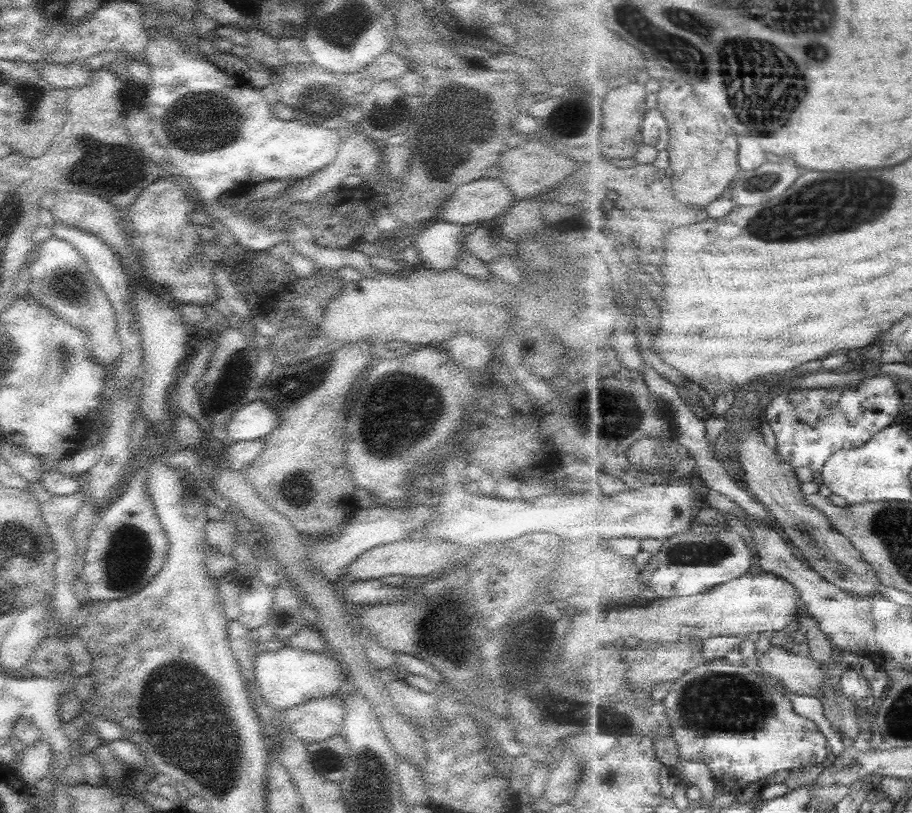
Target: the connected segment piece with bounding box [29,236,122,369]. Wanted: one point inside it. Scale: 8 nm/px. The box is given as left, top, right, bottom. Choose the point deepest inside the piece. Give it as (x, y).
(61, 279)

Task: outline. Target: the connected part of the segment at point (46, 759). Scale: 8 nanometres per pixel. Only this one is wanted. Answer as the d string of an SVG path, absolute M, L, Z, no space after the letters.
M40 738L35 744L24 748L18 769L20 778L35 788L40 784L40 780L49 777L52 760L50 746Z

